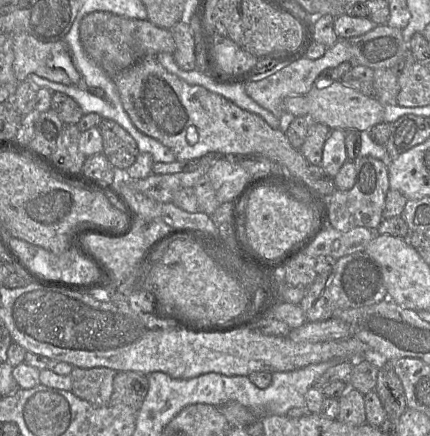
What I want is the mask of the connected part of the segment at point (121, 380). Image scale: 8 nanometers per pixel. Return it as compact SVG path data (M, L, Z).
M118 371L113 379L110 405L126 405L138 412L147 395L148 385L146 374Z

